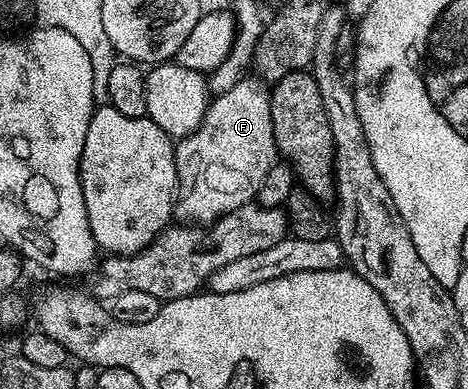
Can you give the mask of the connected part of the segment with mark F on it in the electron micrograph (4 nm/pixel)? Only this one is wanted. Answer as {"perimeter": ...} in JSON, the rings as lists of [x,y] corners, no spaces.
{"perimeter":[[[247,76],[230,92],[213,97],[204,119],[194,132],[175,143],[176,201],[174,214],[188,224],[211,224],[224,214],[249,205],[255,199],[266,172],[276,165],[278,151],[274,140],[274,124],[270,120],[270,90],[259,77]]]}

